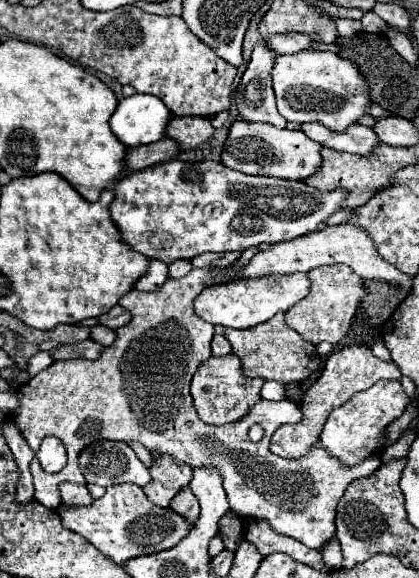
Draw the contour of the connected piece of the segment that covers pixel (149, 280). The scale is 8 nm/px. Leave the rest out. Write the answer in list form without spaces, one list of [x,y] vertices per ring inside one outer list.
[[[151,260],[147,274],[137,280],[135,288],[145,290],[145,292],[159,290],[163,286],[163,282],[167,280],[167,272],[169,272],[169,264],[165,266],[165,262],[161,262],[161,260]]]

